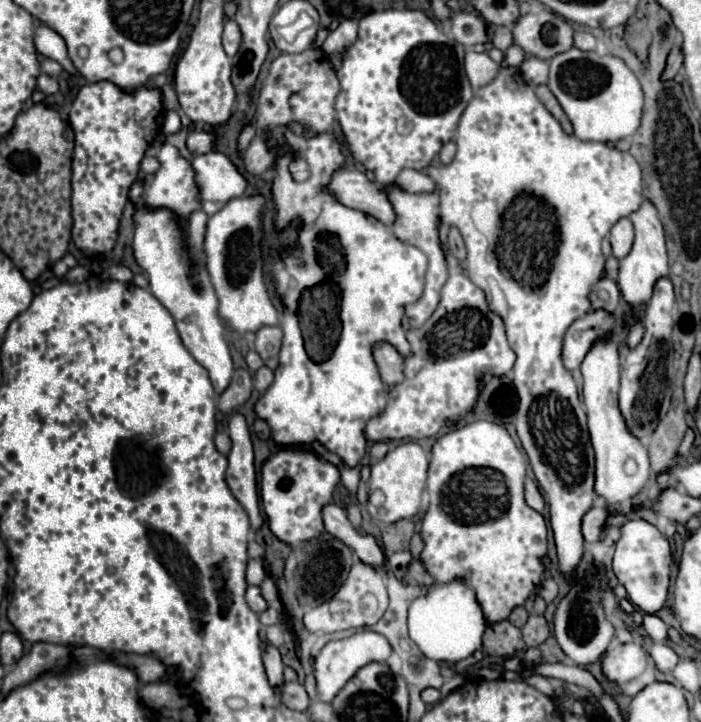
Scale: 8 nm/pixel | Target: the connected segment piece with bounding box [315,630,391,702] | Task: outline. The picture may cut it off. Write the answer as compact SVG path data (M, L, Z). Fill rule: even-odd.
M363 630L357 632L345 640L329 642L315 658L315 678L317 678L317 690L323 702L331 702L339 690L347 684L349 678L355 676L355 672L369 664L369 662L385 662L391 656L391 644L387 644L385 636L379 636L379 632Z

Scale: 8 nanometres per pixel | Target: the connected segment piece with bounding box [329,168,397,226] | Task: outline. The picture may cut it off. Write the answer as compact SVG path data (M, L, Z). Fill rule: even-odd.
M355 168L337 170L329 188L335 192L339 202L377 218L385 226L393 226L397 220L393 204L385 190L389 186L379 184L377 180L367 180L367 176Z

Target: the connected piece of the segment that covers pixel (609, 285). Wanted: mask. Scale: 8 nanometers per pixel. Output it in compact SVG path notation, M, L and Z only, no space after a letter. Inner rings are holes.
M603 278L601 282L597 282L597 284L593 286L589 298L591 298L593 310L605 308L605 310L613 312L613 310L617 310L619 302L621 302L621 292L619 292L619 288L617 288L615 282Z

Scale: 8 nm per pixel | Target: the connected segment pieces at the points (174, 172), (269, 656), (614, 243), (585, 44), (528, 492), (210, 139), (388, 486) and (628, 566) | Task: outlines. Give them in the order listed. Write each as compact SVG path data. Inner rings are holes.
M171 144L161 148L157 160L161 166L147 188L145 204L149 208L171 208L181 218L187 218L193 210L201 208L191 160L179 156L177 148Z
M267 646L263 652L263 666L267 672L267 680L273 688L283 686L283 662L281 662L281 654L275 646Z
M621 218L609 232L609 240L611 240L611 248L617 260L625 258L631 252L633 246L633 224L629 218Z
M575 32L575 48L579 50L595 50L595 38L589 32Z
M533 480L525 482L525 500L537 512L541 512L543 506L545 506L545 500L543 500L543 496L541 496L541 492L539 492L539 488L537 488L537 484Z
M195 130L187 138L187 148L191 154L205 154L213 148L213 144L215 144L215 134L203 130Z
M405 442L391 450L383 460L371 466L367 510L373 520L393 524L403 518L413 518L421 508L421 494L427 480L427 456L417 442Z
M641 518L627 520L621 528L621 538L617 542L613 570L619 582L627 588L627 598L637 604L643 612L655 614L665 606L667 590L669 590L669 574L671 574L671 548L667 538L659 532L659 528L651 526Z

